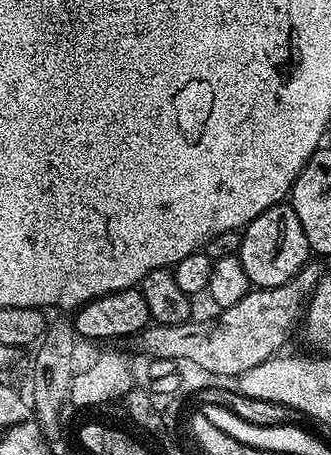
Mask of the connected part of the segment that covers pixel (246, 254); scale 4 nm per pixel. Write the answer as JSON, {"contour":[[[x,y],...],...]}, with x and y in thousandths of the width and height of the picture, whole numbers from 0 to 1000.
{"contour":[[[852,442],[782,468],[782,477],[737,499],[728,521],[722,567],[734,591],[746,591],[746,609],[767,633],[849,629],[879,618],[937,576],[927,512],[915,512],[915,495],[870,444]]]}

